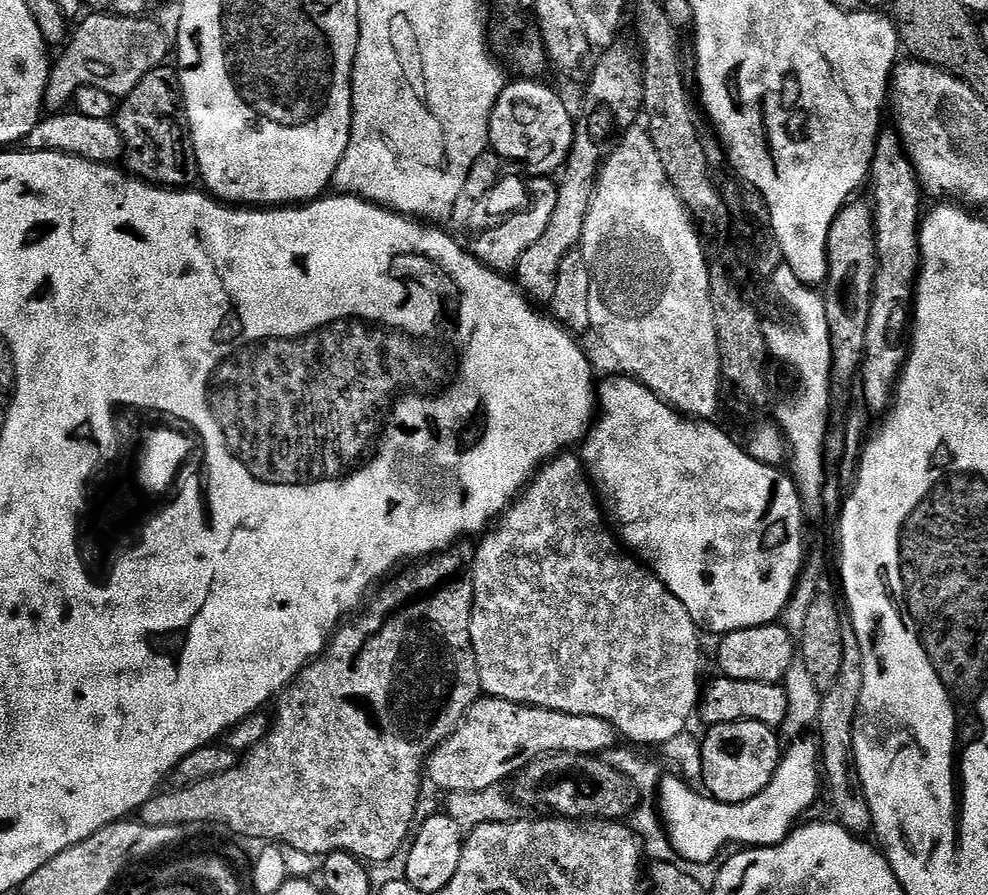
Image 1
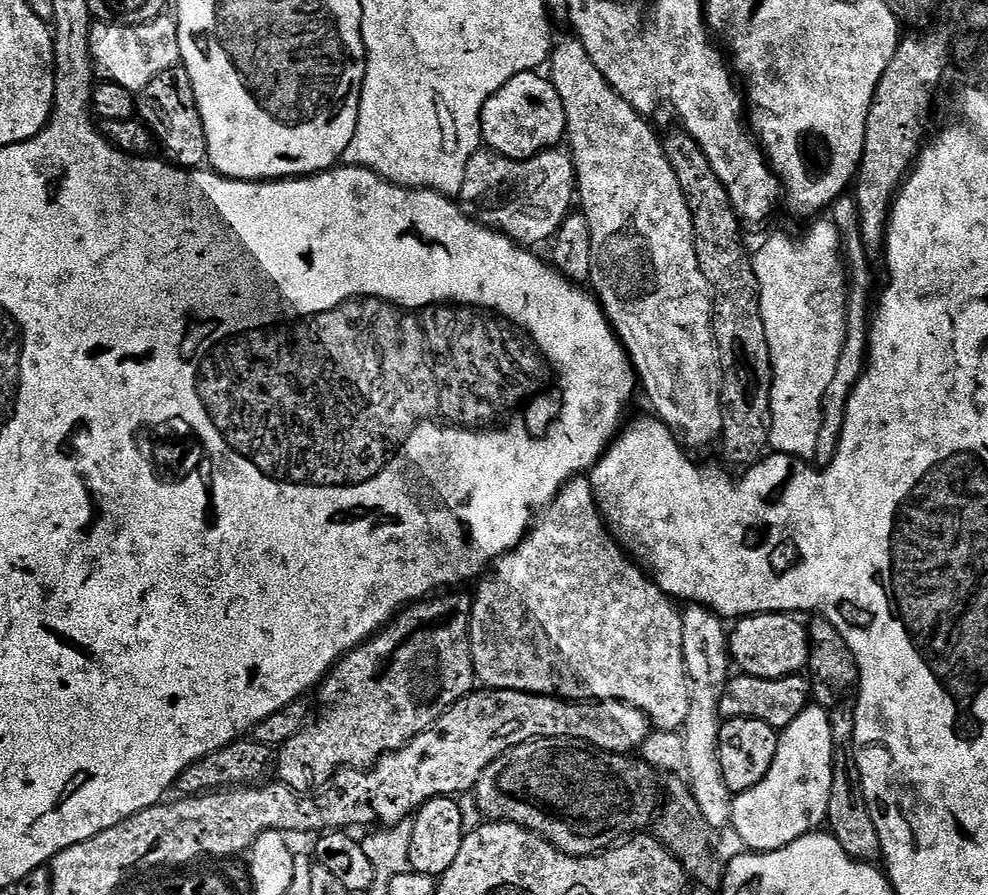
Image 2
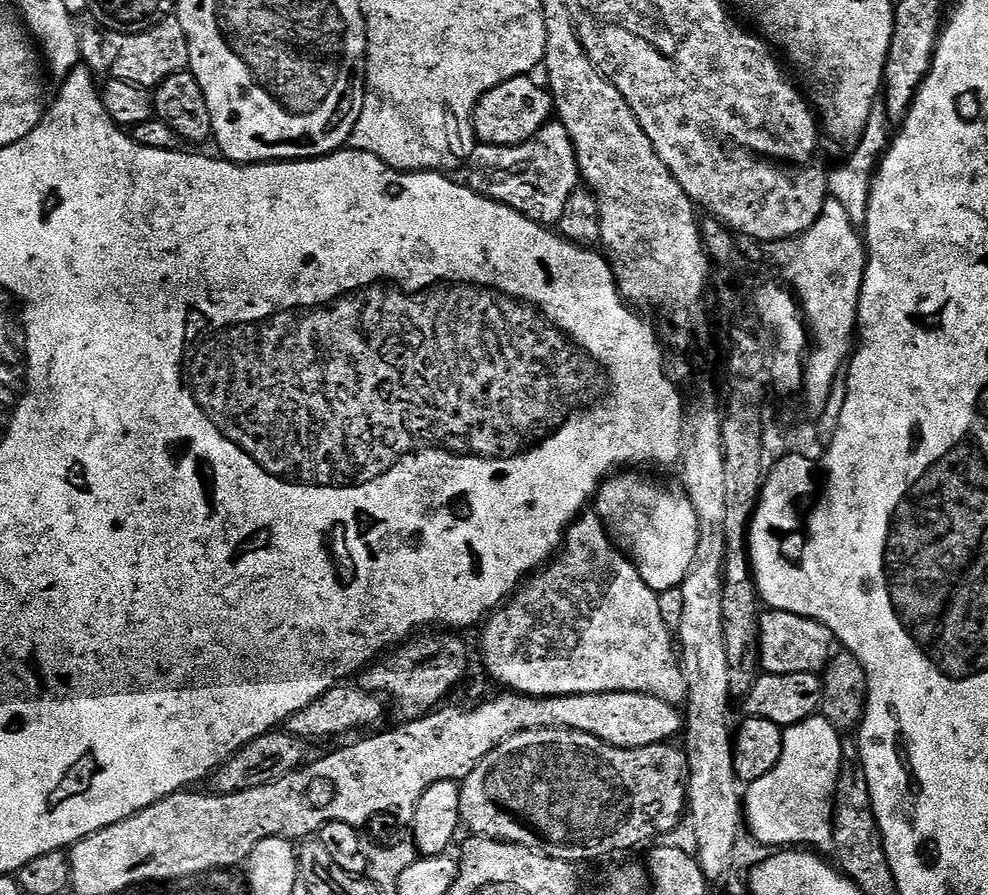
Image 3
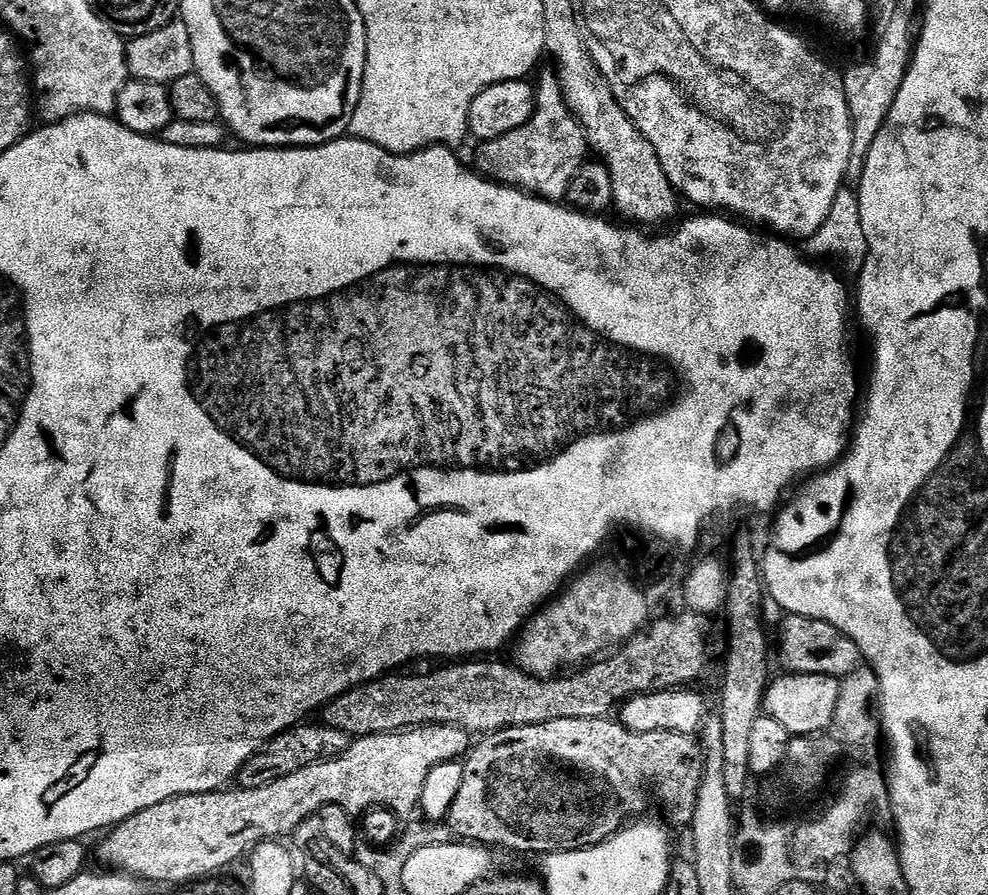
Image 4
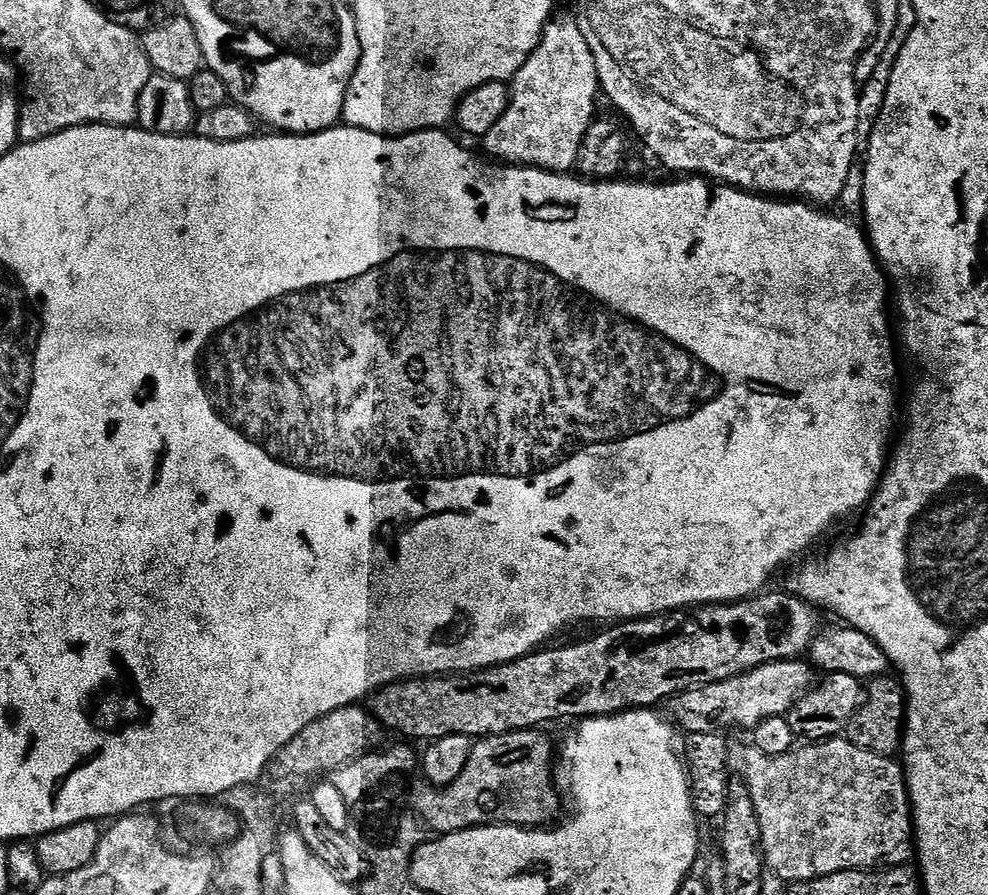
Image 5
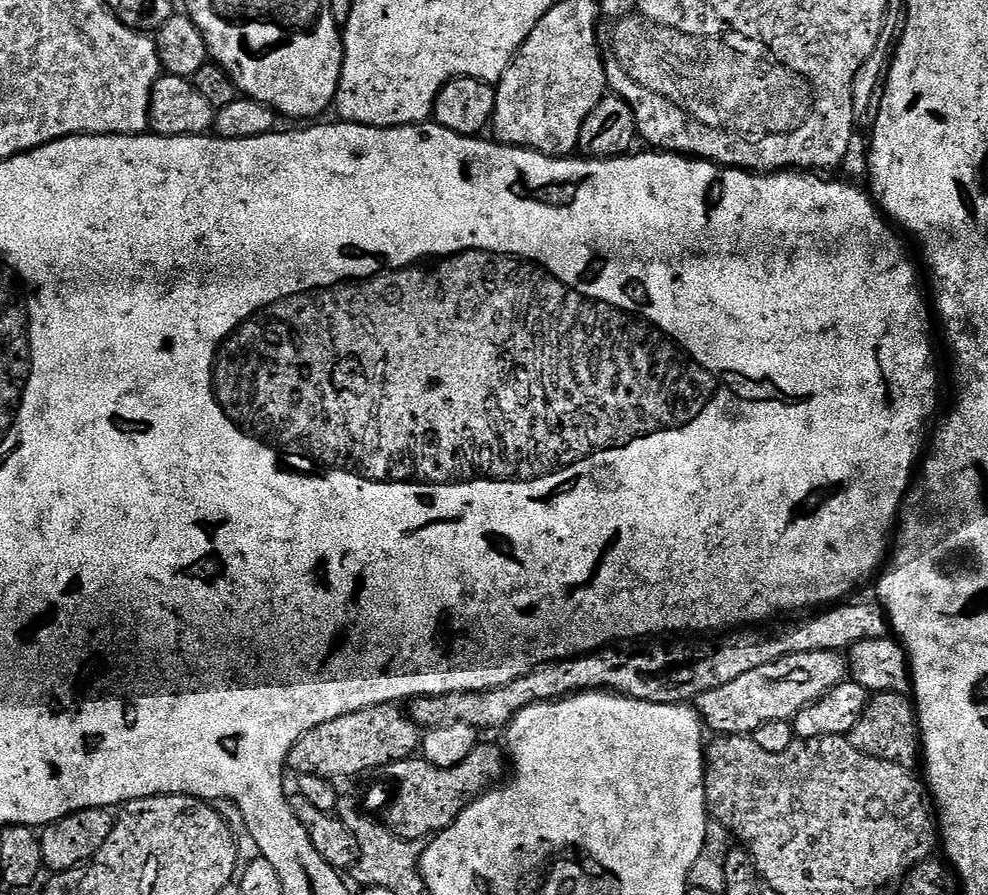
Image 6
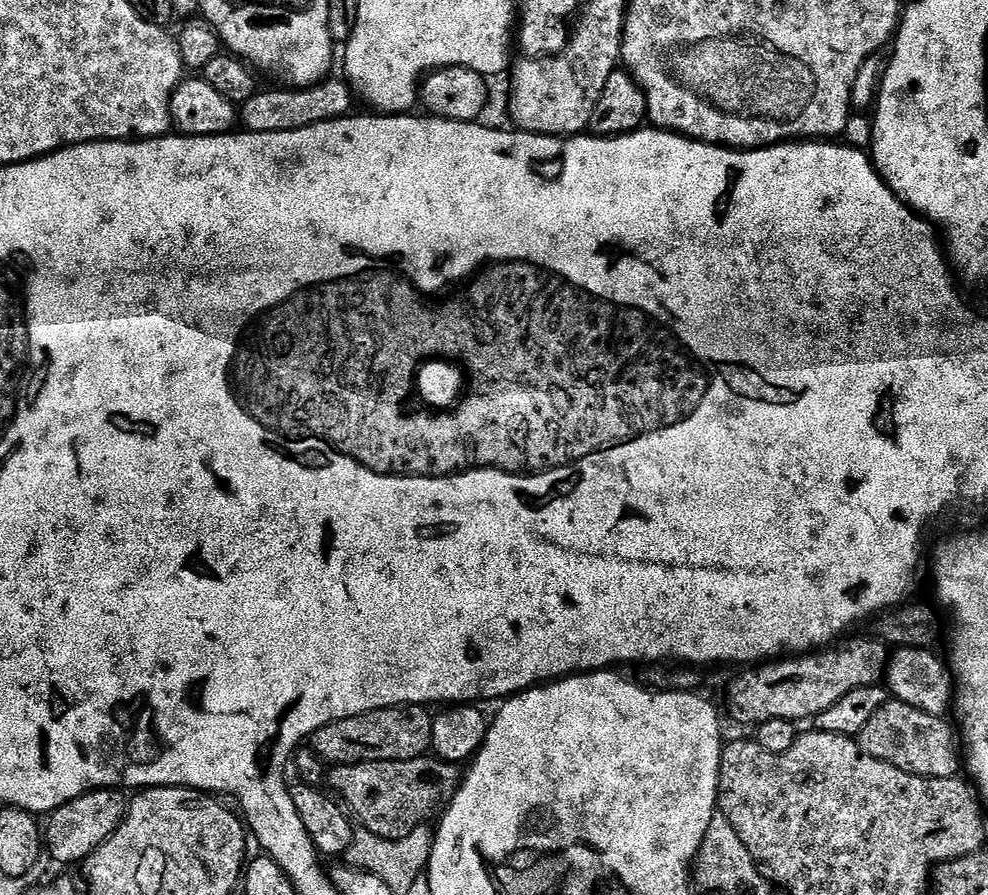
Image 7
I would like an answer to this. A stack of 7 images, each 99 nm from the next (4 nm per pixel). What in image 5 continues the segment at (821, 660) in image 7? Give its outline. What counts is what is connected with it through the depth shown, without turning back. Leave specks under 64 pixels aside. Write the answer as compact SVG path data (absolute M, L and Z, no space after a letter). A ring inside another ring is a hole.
M807 659L770 662L740 676L731 676L729 680L691 688L689 692L680 692L671 697L671 719L675 727L685 733L723 733L728 730L724 728L751 730L757 728L766 718L787 716L794 702L798 702L806 693L812 691L817 680L817 673Z

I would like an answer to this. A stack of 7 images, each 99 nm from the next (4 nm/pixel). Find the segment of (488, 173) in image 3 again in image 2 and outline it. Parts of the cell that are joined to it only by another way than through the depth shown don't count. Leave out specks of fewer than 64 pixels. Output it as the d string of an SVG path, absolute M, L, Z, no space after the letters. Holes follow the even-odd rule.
M491 151L484 174L492 188L463 201L463 211L471 214L479 223L504 233L521 246L536 246L551 241L561 222L570 214L577 195L576 168L567 151L539 152L531 160L511 160Z

